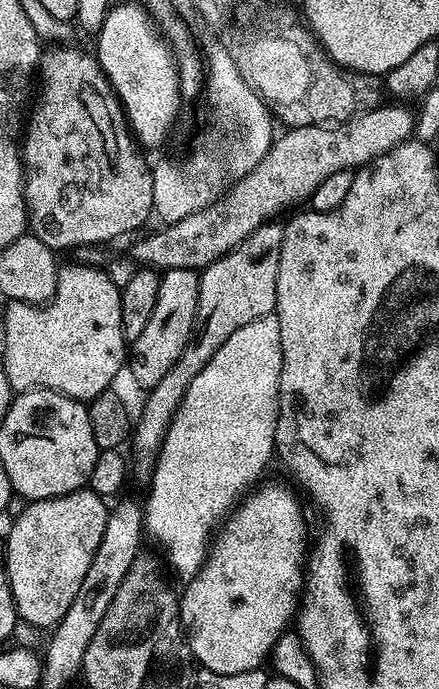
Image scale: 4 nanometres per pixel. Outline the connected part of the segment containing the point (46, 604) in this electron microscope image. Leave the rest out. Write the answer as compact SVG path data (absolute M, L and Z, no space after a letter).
M81 490L65 496L31 501L26 510L22 510L22 514L11 521L12 529L8 532L6 553L8 581L17 617L23 623L25 620L36 628L51 630L60 623L66 610L70 610L70 602L74 602L82 586L82 578L86 578L86 570L90 570L90 558L94 558L98 542L102 542L102 530L106 530L108 509L105 497L91 490Z

